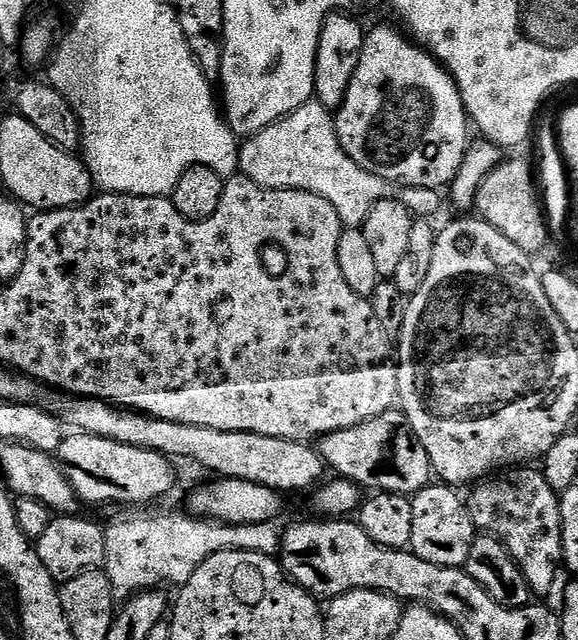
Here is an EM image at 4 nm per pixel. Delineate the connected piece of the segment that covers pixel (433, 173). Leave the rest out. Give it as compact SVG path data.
M378 26L366 34L360 64L352 76L346 99L334 114L334 127L344 152L348 152L360 168L399 186L416 186L420 190L446 188L458 175L472 126L453 76L429 52L394 26Z

